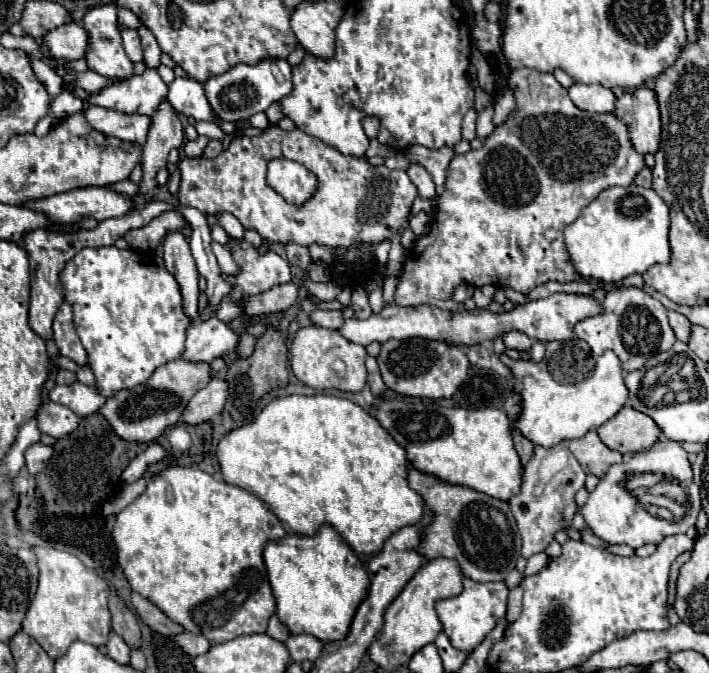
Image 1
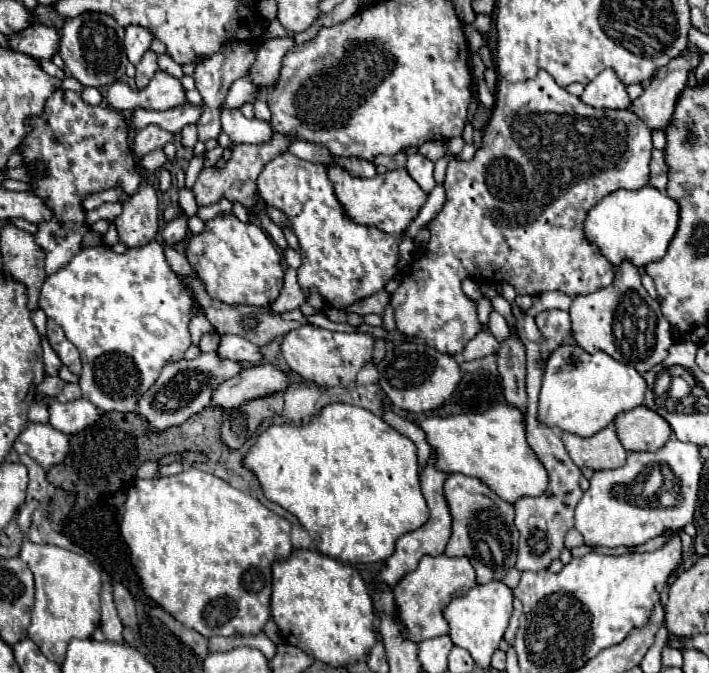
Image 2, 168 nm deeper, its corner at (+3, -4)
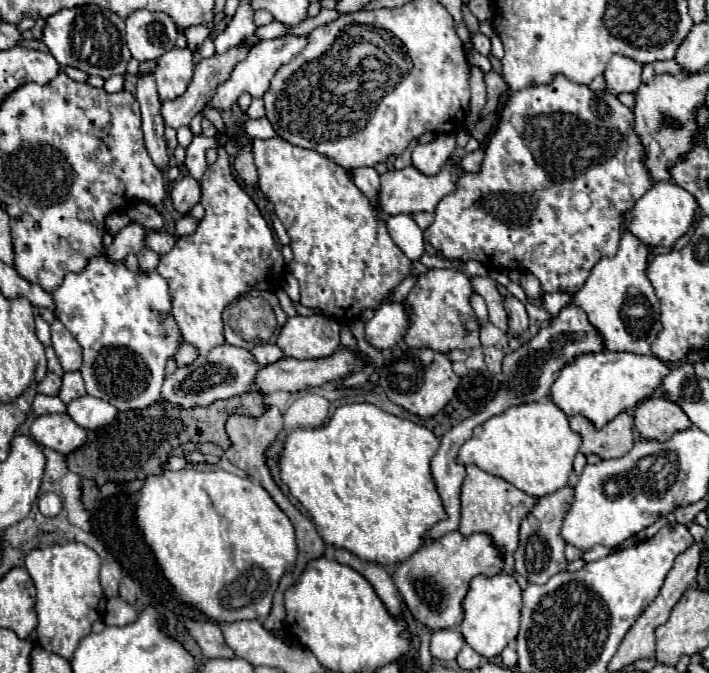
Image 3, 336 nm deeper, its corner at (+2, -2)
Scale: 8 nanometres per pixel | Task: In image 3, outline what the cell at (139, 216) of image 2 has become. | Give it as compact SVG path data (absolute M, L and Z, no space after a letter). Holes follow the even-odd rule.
M132 221L128 223L124 229L120 229L114 239L112 239L112 245L106 249L106 255L112 259L112 261L124 261L126 255L130 253L138 253L140 249L146 247L146 229Z

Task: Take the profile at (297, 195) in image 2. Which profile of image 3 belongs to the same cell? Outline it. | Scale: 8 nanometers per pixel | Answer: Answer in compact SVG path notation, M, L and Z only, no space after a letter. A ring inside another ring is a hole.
M274 137L270 141L252 143L254 163L258 167L258 183L262 193L274 205L274 211L286 227L292 243L292 267L290 273L300 283L300 303L306 307L320 307L332 319L354 321L364 309L376 309L382 299L410 273L410 259L394 245L388 235L386 223L378 221L382 215L368 201L368 197L350 181L346 169L334 165L328 157L302 149Z

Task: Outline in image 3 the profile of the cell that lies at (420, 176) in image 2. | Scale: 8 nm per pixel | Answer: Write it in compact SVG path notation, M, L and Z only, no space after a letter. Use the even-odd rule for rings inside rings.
M438 135L432 143L418 145L412 151L412 165L424 175L436 175L456 149L454 135Z

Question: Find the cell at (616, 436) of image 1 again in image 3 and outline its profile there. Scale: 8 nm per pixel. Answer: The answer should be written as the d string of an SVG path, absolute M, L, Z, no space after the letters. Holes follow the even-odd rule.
M664 397L644 399L634 407L632 417L634 429L640 433L642 441L668 441L676 431L690 427L686 413Z

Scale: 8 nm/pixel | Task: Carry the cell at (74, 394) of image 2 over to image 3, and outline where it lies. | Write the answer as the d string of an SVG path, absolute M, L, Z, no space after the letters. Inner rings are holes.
M76 371L76 373L64 373L62 377L62 387L60 387L60 393L58 397L64 401L64 403L70 403L78 397L84 397L86 395L86 389L84 389L84 381L82 381L82 375Z

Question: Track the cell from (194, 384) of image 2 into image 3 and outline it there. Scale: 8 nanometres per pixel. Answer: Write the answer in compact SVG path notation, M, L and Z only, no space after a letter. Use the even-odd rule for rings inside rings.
M218 345L208 355L196 357L194 363L178 367L170 377L164 379L162 385L162 401L178 405L182 409L206 407L220 399L230 399L234 395L246 393L254 385L254 373L258 373L260 365L250 357L250 351L232 345Z

